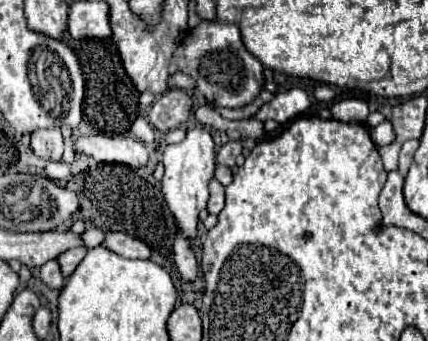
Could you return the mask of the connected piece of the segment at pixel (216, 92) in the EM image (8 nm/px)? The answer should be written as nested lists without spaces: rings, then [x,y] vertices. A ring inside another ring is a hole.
[[[201,21],[185,35],[183,43],[173,53],[169,71],[191,75],[207,101],[231,109],[251,103],[263,85],[263,65],[243,47],[241,31],[235,23]]]

